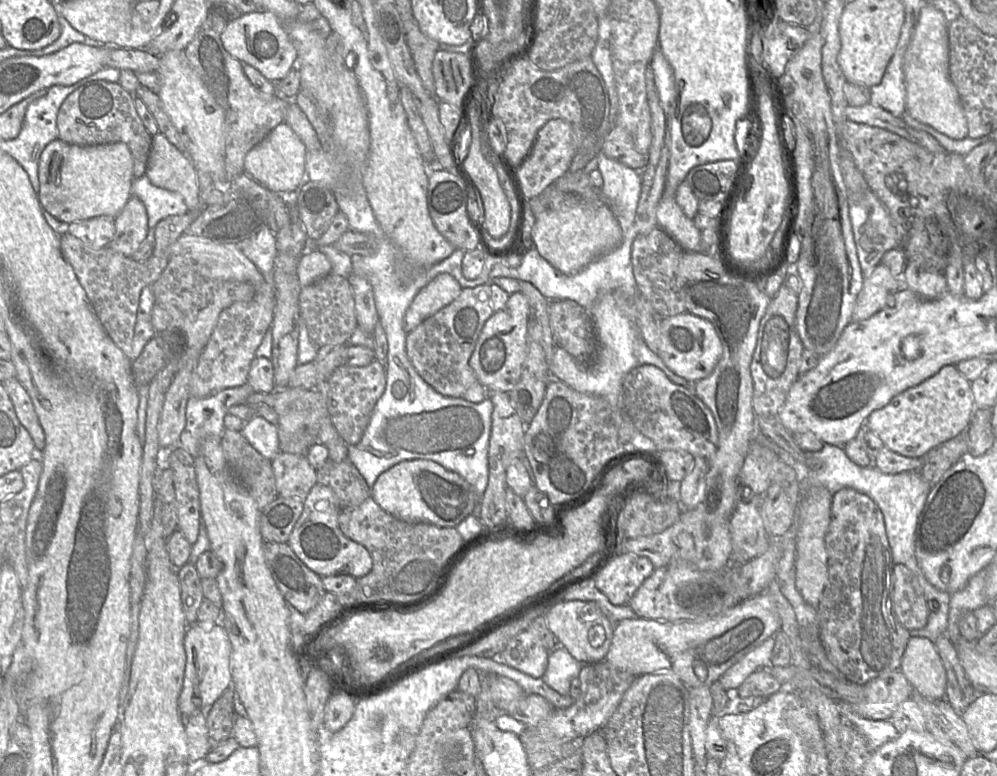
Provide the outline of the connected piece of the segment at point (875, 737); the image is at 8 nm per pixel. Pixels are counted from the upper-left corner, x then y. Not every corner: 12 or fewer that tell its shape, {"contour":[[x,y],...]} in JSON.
{"contour":[[837,702],[838,712],[874,751],[899,734],[889,720],[865,719]]}

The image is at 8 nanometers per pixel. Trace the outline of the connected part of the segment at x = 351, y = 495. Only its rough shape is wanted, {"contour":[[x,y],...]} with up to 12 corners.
{"contour":[[348,458],[327,459],[317,483],[341,509],[358,506],[371,488]]}

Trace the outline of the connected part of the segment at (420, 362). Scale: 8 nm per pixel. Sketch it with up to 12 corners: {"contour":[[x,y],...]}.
{"contour":[[490,284],[407,334],[413,367],[444,396],[478,381],[469,360],[494,313]]}

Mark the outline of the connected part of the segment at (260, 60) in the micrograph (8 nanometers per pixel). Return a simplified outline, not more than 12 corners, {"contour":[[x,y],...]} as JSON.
{"contour":[[265,10],[230,20],[221,42],[271,82],[293,68],[296,49]]}

